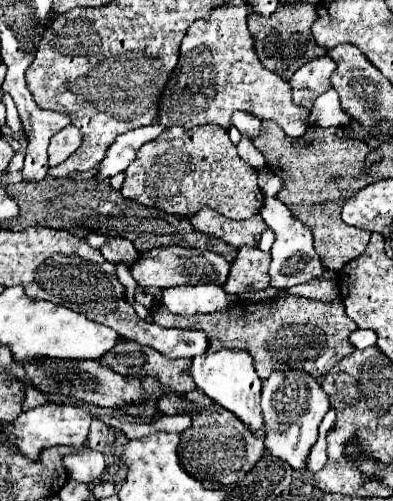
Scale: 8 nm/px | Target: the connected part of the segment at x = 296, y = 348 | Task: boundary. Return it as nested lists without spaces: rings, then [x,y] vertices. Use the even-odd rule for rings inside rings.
[[[276,295],[274,299],[266,299],[266,303],[250,303],[250,301],[234,301],[230,305],[230,311],[216,311],[214,315],[194,315],[190,319],[170,315],[162,303],[156,303],[150,313],[154,313],[154,323],[162,327],[178,327],[178,329],[202,329],[208,335],[208,351],[220,351],[220,349],[242,349],[250,351],[254,359],[254,369],[258,377],[264,381],[270,377],[272,371],[290,371],[290,369],[300,369],[306,371],[308,375],[326,375],[334,363],[338,363],[342,357],[350,355],[354,347],[348,343],[348,335],[356,329],[356,323],[346,315],[342,303],[322,303],[322,301],[312,301],[304,297],[294,297],[294,295]]]

